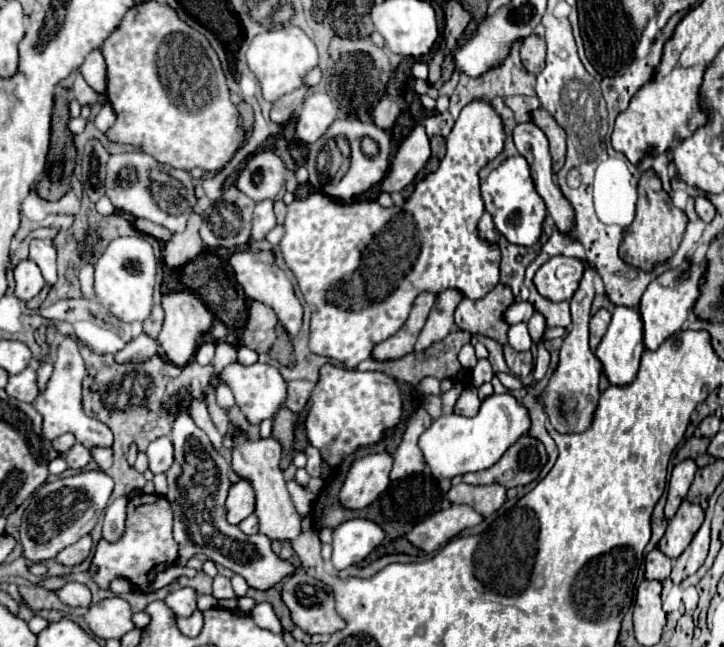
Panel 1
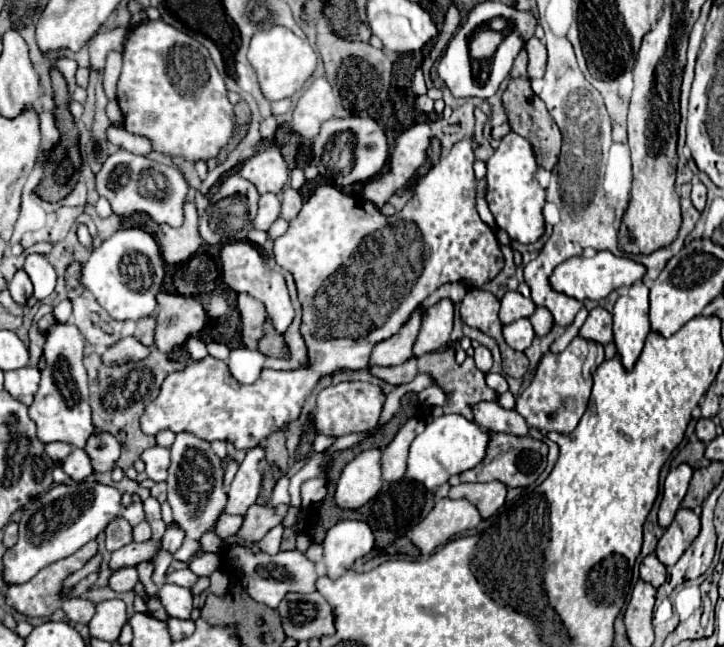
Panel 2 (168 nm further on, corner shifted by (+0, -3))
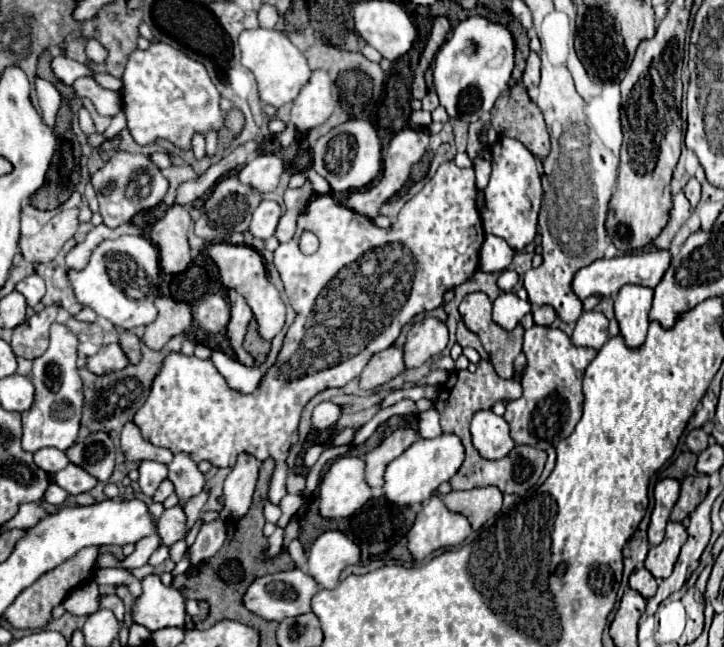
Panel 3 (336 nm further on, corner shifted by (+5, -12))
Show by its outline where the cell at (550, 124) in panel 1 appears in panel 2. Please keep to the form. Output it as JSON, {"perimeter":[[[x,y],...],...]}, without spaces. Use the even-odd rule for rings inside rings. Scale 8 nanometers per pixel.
{"perimeter":[[[521,49],[515,63],[513,63],[513,69],[511,69],[511,75],[509,75],[509,85],[503,93],[503,107],[505,107],[505,113],[507,113],[507,119],[509,119],[509,125],[511,129],[517,133],[517,135],[523,135],[535,149],[535,155],[539,159],[539,165],[545,167],[547,171],[551,171],[559,159],[559,149],[561,149],[561,133],[559,133],[559,127],[557,123],[551,119],[545,103],[533,93],[531,85],[529,85],[529,77],[527,77],[527,51]]]}

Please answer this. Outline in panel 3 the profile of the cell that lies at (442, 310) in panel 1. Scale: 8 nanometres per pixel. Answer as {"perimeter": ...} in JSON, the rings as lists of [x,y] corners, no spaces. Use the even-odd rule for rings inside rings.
{"perimeter":[[[426,316],[422,322],[414,324],[408,332],[404,344],[404,362],[406,368],[418,368],[428,358],[440,354],[448,344],[448,328],[442,320]]]}

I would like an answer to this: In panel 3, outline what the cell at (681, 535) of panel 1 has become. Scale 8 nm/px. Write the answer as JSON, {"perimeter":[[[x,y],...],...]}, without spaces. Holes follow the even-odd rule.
{"perimeter":[[[670,522],[666,526],[666,536],[658,546],[650,546],[646,556],[646,568],[654,578],[664,580],[672,574],[672,568],[678,560],[678,554],[688,538],[686,528],[680,522]]]}

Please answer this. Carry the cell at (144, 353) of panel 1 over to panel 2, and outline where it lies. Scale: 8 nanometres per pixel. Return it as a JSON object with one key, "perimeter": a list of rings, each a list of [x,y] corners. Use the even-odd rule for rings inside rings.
{"perimeter":[[[125,337],[111,345],[103,355],[101,361],[105,365],[121,365],[127,361],[141,361],[149,355],[149,349],[143,347],[135,337]]]}

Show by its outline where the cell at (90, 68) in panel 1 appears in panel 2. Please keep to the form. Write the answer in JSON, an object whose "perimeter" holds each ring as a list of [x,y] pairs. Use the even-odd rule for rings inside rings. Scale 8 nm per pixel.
{"perimeter":[[[117,27],[117,29],[101,29],[87,45],[89,45],[89,55],[91,55],[91,67],[103,69],[105,59],[109,51],[123,51],[123,45],[127,41],[127,31],[129,27]]]}

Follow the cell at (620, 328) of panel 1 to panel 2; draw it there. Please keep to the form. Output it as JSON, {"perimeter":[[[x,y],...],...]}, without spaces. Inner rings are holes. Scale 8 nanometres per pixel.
{"perimeter":[[[639,281],[617,299],[613,309],[613,339],[623,367],[635,365],[649,331],[649,287]]]}

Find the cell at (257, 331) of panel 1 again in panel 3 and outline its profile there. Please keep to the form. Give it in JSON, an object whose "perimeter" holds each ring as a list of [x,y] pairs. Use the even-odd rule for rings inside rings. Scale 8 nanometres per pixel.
{"perimeter":[[[230,290],[228,292],[228,302],[230,302],[230,324],[228,324],[228,338],[230,338],[230,344],[232,344],[232,348],[234,348],[234,352],[236,352],[236,356],[238,356],[238,360],[242,362],[242,364],[254,364],[254,360],[252,360],[252,356],[244,350],[244,346],[242,346],[242,342],[244,342],[244,336],[246,336],[246,330],[248,330],[248,324],[250,324],[250,320],[254,318],[254,314],[252,314],[252,310],[250,310],[250,306],[246,304],[246,300],[238,294],[238,292],[234,292],[234,290]]]}

